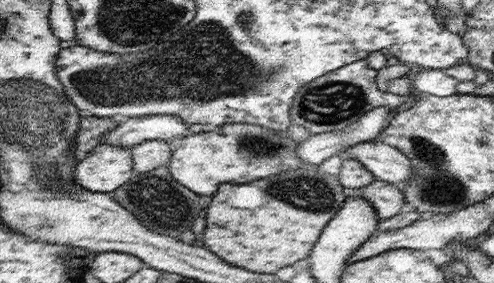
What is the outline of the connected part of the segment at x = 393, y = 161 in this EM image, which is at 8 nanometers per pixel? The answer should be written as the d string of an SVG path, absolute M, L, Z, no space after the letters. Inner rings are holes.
M379 138L344 150L341 157L356 158L373 173L375 179L398 187L409 182L413 176L412 164L407 156Z

